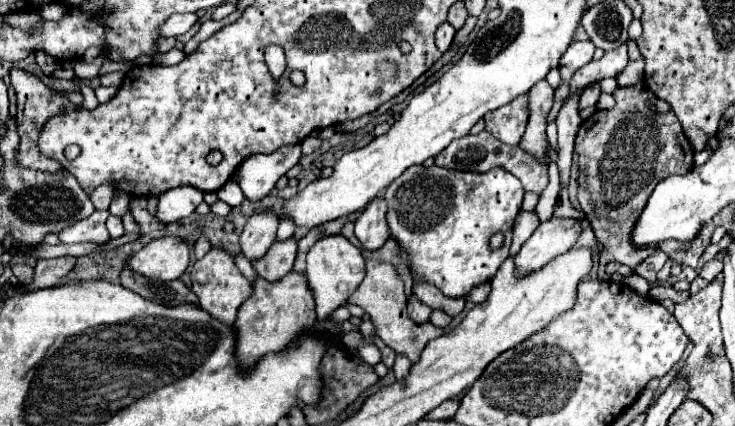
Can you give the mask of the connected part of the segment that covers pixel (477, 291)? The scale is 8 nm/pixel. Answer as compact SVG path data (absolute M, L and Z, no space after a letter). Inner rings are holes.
M486 282L486 284L480 284L480 286L472 288L472 292L470 292L468 296L470 296L470 300L472 300L474 304L480 304L480 302L484 302L484 300L488 298L488 292L490 292L490 284Z

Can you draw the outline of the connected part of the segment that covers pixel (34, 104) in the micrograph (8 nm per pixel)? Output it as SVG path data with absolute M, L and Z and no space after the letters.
M12 68L10 72L10 78L12 78L12 88L16 92L16 98L18 98L18 114L16 114L16 128L18 128L18 134L20 134L20 150L18 150L18 162L20 166L24 168L32 168L32 170L40 170L40 172L58 172L62 166L60 162L52 160L52 158L46 158L40 150L38 150L38 136L40 136L40 130L44 128L44 124L56 116L56 114L64 114L64 112L70 112L74 110L76 106L60 92L56 90L50 90L48 86L44 86L44 82L30 74L30 72L22 72L18 68Z

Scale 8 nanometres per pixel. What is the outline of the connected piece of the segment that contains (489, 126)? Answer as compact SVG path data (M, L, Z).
M528 94L518 96L512 100L512 104L506 104L496 112L488 112L488 116L484 116L484 122L486 132L490 132L500 142L518 144L528 122Z

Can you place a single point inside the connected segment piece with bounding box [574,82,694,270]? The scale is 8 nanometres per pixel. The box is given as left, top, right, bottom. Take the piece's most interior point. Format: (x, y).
(624, 152)

